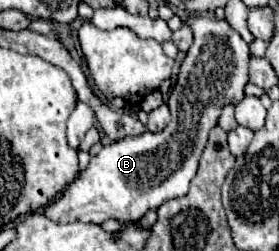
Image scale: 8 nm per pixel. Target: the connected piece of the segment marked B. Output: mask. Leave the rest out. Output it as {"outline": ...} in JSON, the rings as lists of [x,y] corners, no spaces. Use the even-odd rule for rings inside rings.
{"outline":[[[189,17],[189,21],[185,23],[193,29],[195,41],[187,51],[187,57],[177,77],[177,85],[173,87],[173,93],[167,101],[171,109],[171,123],[159,133],[143,131],[141,135],[123,137],[119,141],[105,145],[95,157],[91,157],[89,167],[75,177],[75,181],[63,191],[63,195],[45,209],[45,215],[51,221],[57,223],[73,223],[73,221],[103,223],[107,219],[117,219],[119,223],[139,221],[149,209],[157,209],[165,201],[183,197],[189,191],[189,185],[197,173],[199,157],[207,145],[209,131],[217,125],[221,109],[225,105],[243,99],[243,89],[249,81],[247,77],[249,47],[227,21],[217,21],[213,17]]]}

